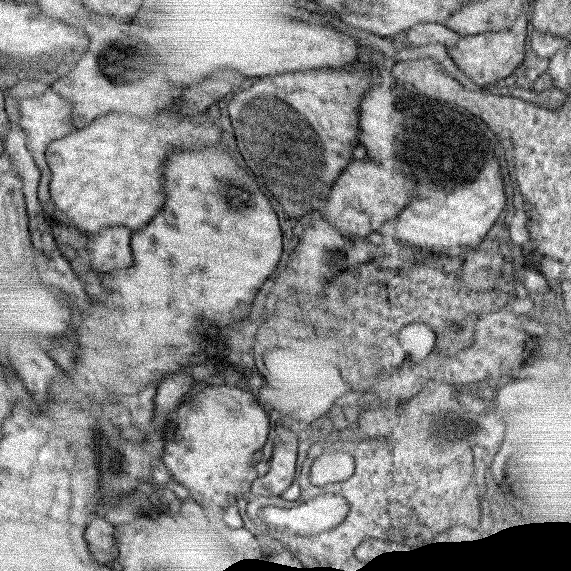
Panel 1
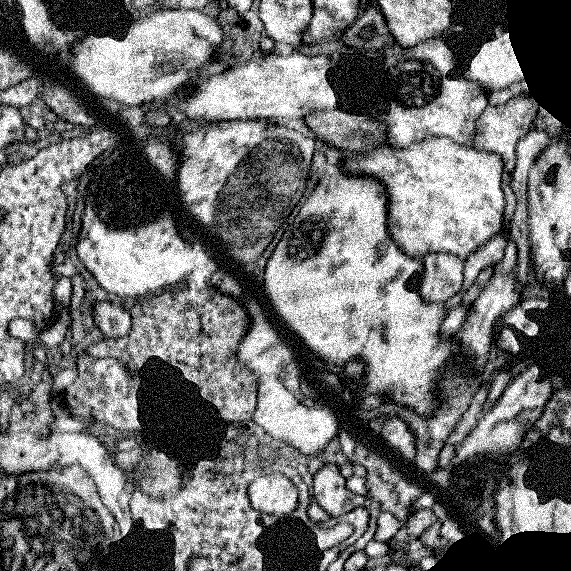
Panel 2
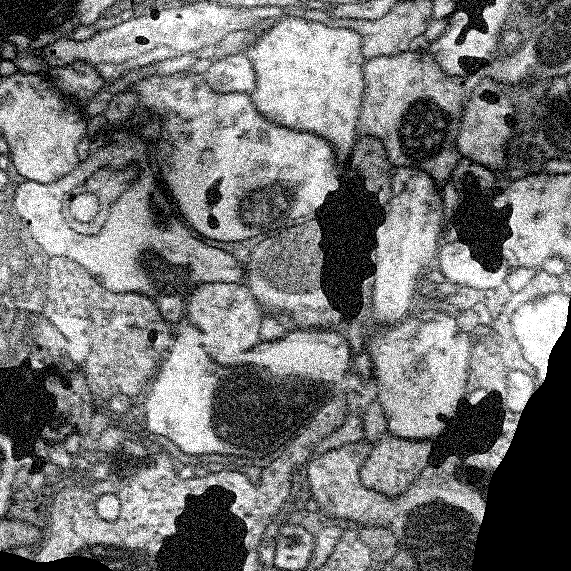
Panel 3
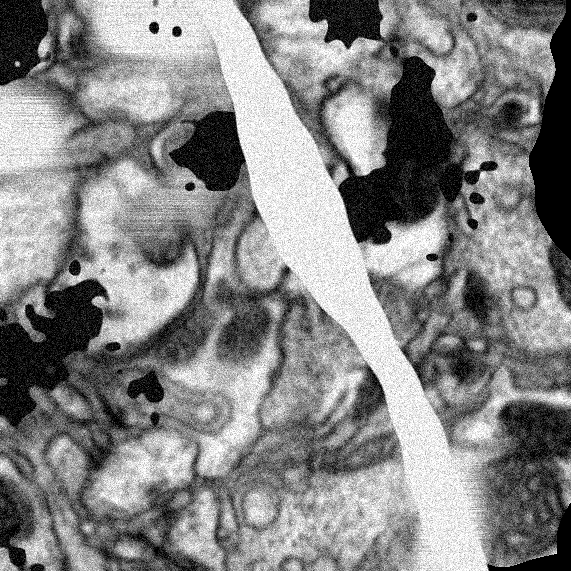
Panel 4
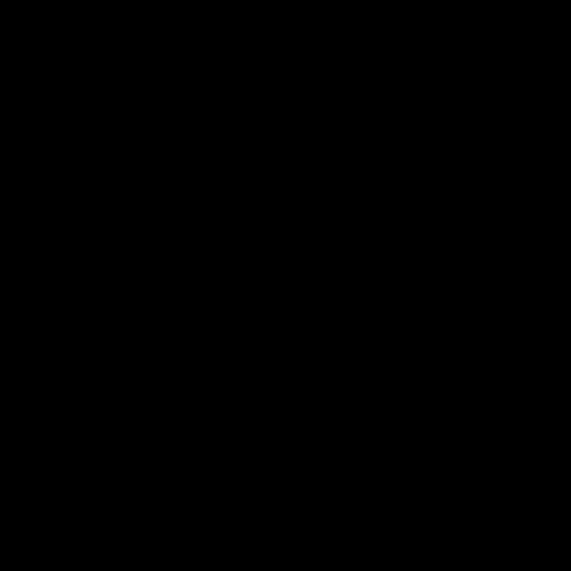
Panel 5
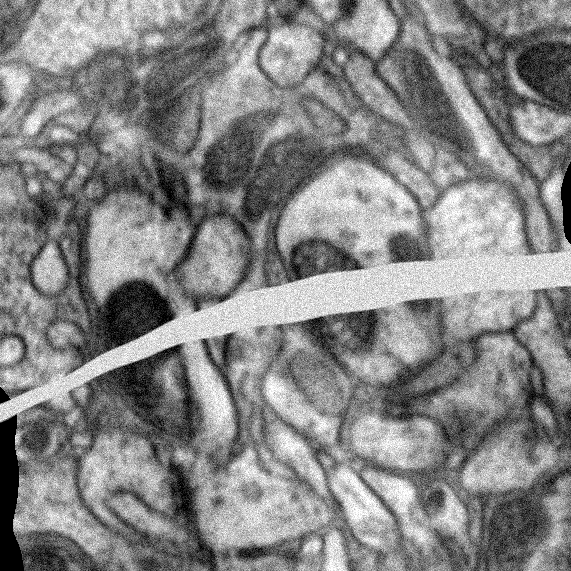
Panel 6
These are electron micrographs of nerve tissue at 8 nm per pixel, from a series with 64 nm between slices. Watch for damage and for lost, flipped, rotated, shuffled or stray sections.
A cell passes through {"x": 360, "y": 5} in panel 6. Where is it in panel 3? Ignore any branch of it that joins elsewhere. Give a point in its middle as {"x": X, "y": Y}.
{"x": 78, "y": 81}

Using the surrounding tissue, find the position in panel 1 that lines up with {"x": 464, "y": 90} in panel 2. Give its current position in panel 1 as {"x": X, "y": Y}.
{"x": 73, "y": 74}

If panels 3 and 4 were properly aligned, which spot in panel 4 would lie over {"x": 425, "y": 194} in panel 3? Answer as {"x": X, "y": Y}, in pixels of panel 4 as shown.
{"x": 105, "y": 85}

